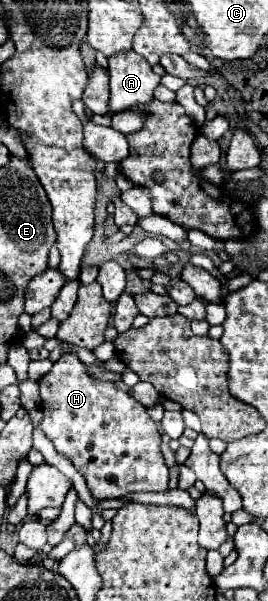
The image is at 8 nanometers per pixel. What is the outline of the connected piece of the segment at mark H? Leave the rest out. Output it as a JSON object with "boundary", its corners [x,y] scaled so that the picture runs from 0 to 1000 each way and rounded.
{"boundary":[[[235,587],[138,641],[168,691],[146,710],[205,747],[317,794],[347,827],[384,834],[466,820],[623,814],[631,780],[616,777],[593,744],[593,707],[526,671],[489,664],[466,651],[444,651],[422,637],[340,631],[272,587]]]}

